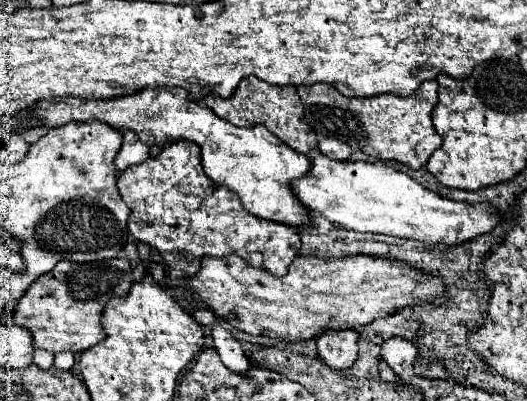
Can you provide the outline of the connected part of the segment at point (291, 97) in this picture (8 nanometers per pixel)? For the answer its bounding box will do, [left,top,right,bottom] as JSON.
[204,76,317,154]

